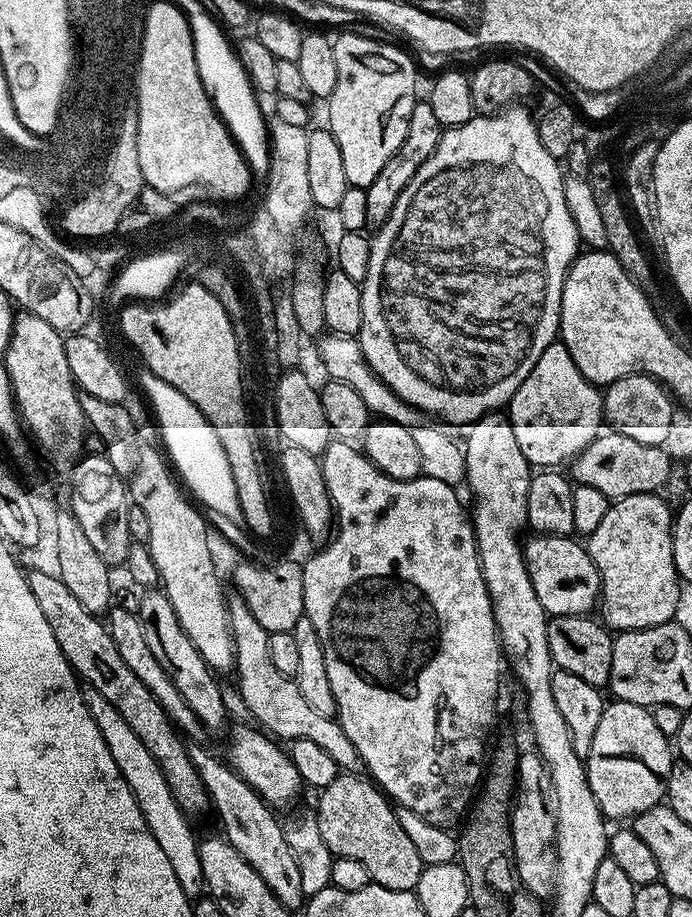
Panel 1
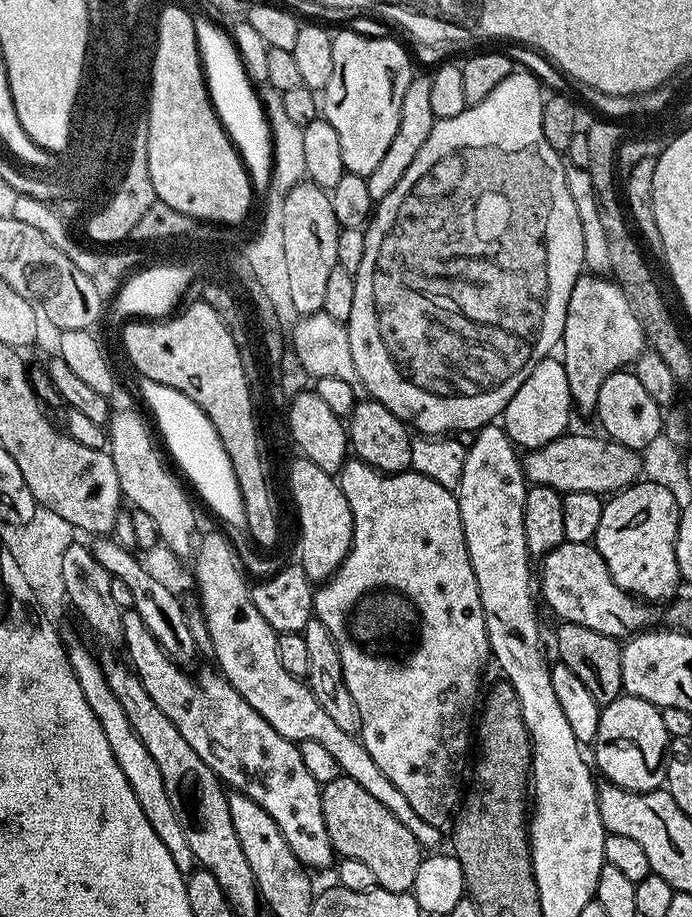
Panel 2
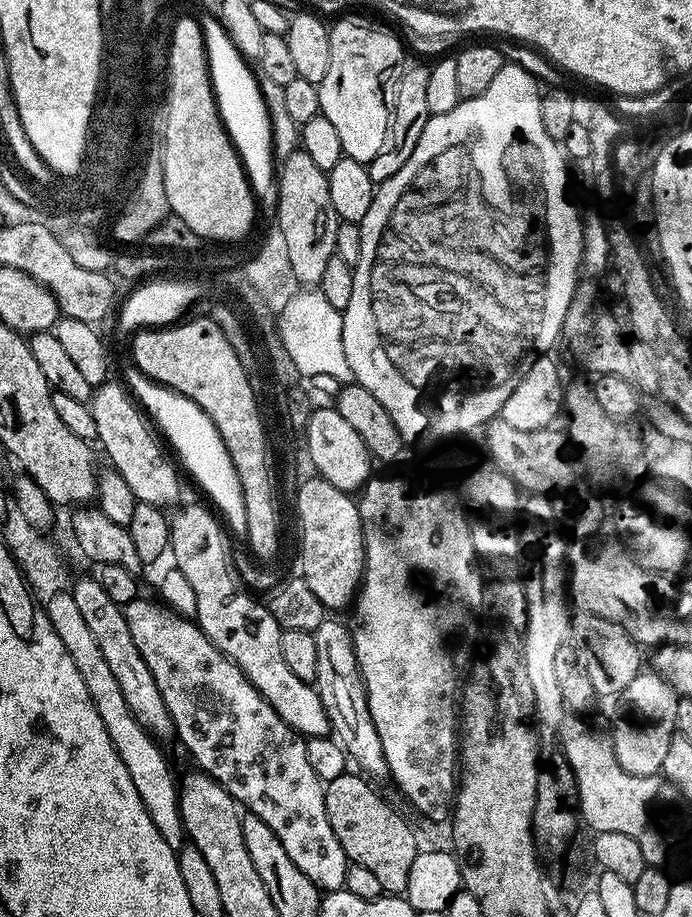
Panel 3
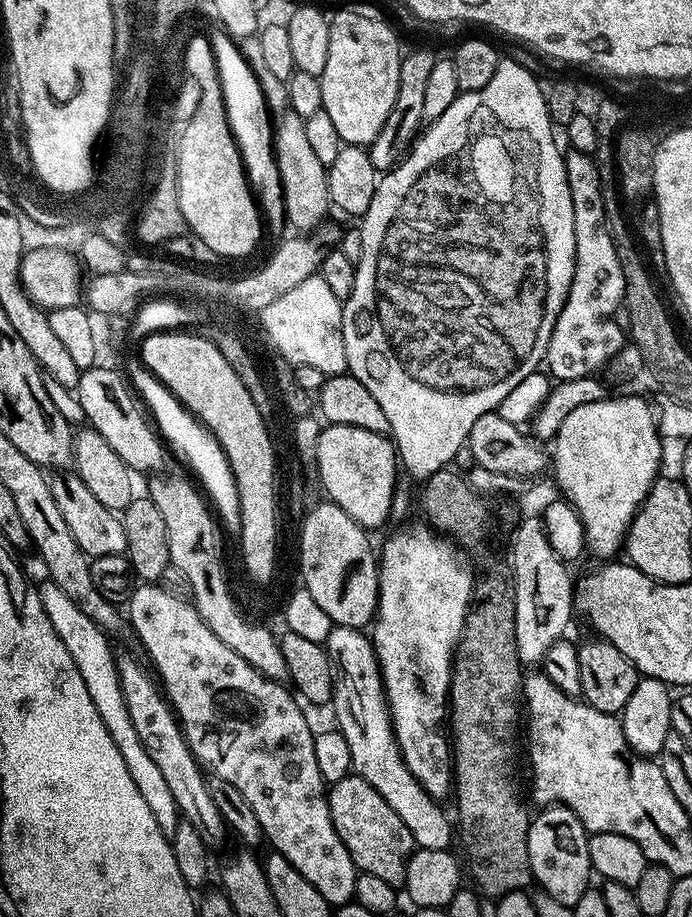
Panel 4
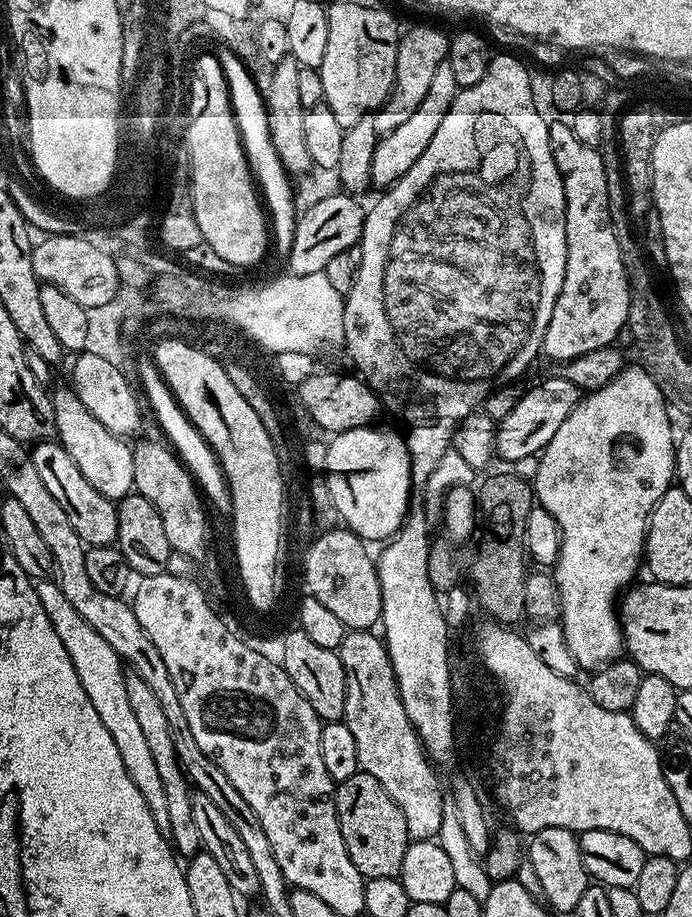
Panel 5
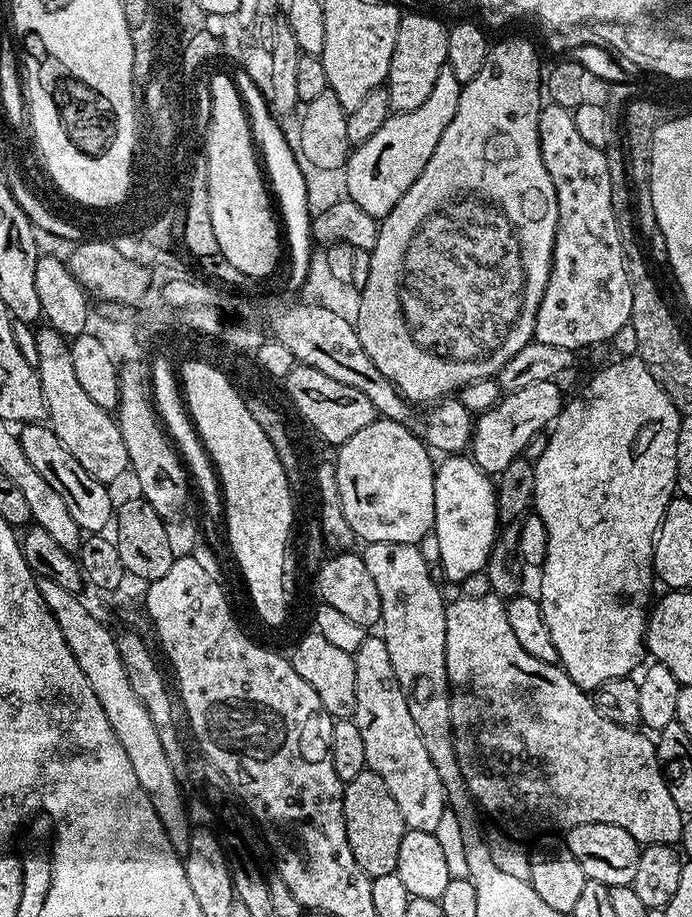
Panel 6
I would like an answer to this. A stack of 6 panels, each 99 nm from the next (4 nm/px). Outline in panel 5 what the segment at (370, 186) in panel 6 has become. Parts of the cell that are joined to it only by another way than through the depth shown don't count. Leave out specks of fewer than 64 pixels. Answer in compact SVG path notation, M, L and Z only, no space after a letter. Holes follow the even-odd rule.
M448 63L438 66L438 71L434 73L434 79L430 82L430 91L426 93L426 98L422 98L422 106L418 106L418 110L414 110L414 114L410 114L410 118L406 118L406 122L398 126L398 130L376 143L374 162L370 162L370 174L372 184L378 186L377 189L391 188L393 182L402 178L402 174L406 174L406 170L410 170L410 166L414 166L414 162L422 158L422 150L430 146L430 138L434 138L434 130L438 130L442 118L446 118L446 110L450 110L457 91L454 74Z

